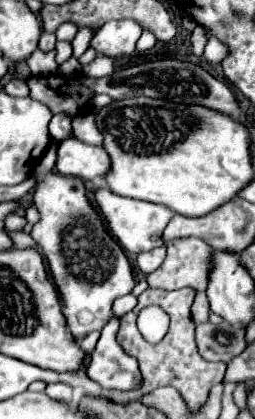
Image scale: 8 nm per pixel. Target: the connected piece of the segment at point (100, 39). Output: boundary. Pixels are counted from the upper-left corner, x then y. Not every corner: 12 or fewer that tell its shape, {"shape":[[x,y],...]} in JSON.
{"shape":[[110,20],[90,46],[110,58],[132,54],[140,24]]}

